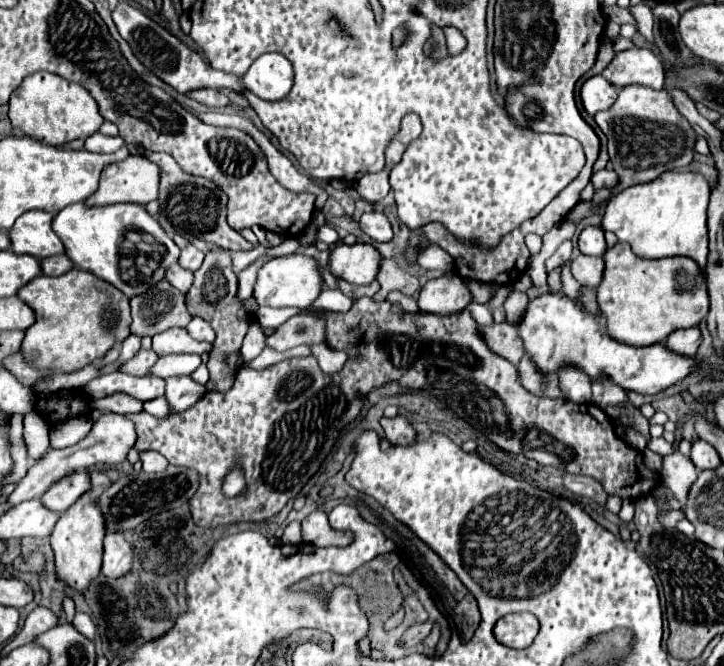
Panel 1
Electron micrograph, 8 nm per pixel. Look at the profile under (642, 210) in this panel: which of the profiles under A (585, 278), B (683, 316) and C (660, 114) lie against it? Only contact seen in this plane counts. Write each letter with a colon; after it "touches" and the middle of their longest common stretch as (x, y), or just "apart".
A: apart
B: touches (661, 257)
C: touches (663, 172)

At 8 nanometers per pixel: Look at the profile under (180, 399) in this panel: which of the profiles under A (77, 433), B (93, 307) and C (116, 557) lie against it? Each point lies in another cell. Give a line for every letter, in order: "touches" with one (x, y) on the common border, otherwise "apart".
A: apart
B: apart
C: apart

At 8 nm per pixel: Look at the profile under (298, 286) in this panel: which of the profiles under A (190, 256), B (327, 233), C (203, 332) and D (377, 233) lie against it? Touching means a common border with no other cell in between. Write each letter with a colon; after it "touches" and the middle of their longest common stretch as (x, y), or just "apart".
A: apart
B: apart
C: apart
D: apart

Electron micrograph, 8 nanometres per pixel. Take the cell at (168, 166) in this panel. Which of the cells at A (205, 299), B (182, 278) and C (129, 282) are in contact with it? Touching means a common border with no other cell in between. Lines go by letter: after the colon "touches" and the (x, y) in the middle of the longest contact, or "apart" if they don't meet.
A: touches (220, 246)
B: apart
C: touches (161, 227)

